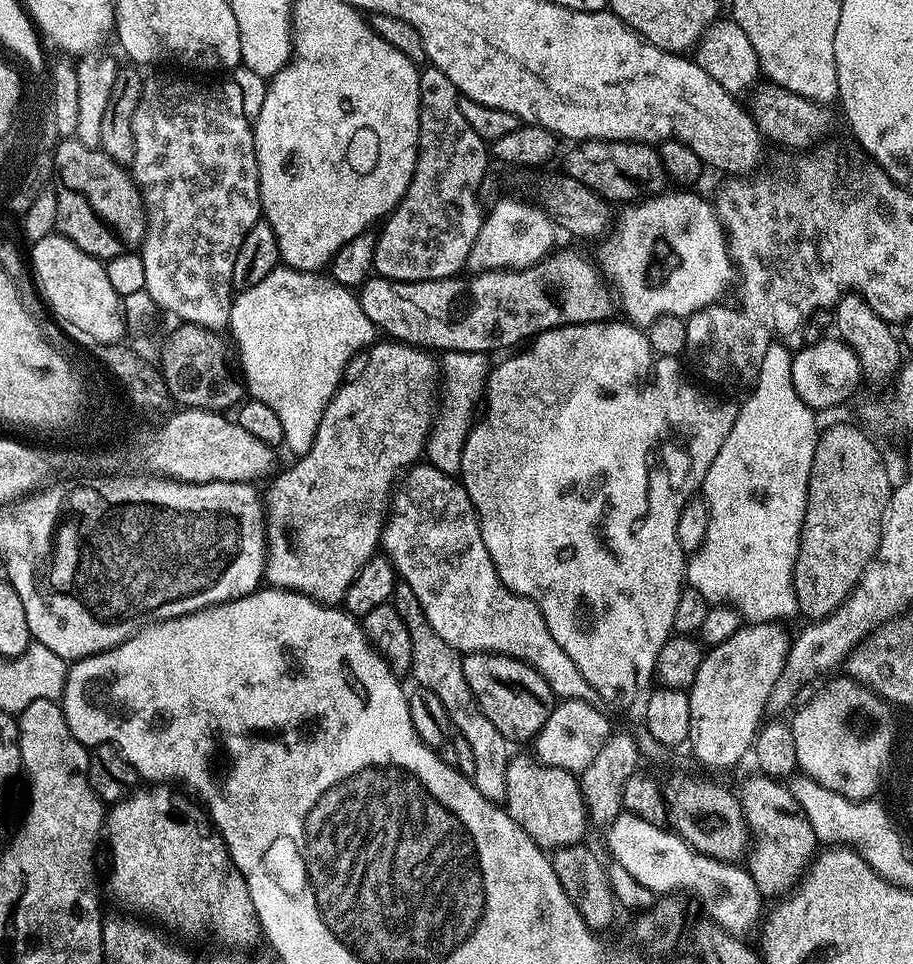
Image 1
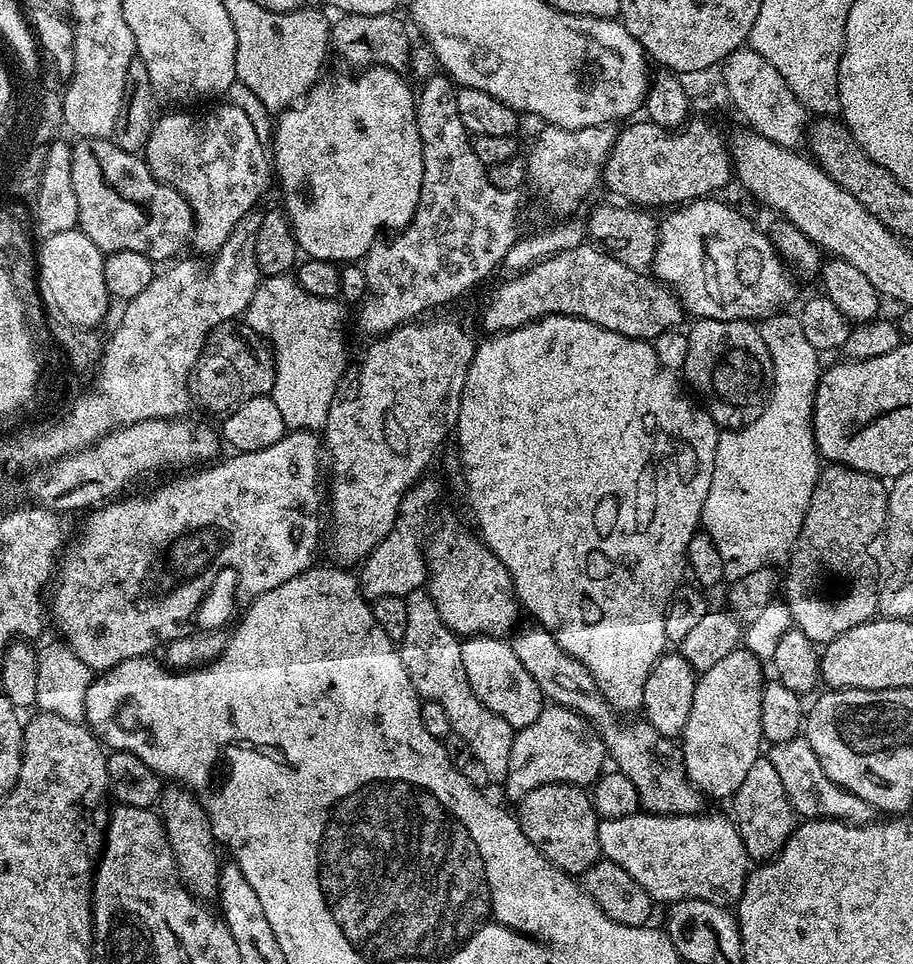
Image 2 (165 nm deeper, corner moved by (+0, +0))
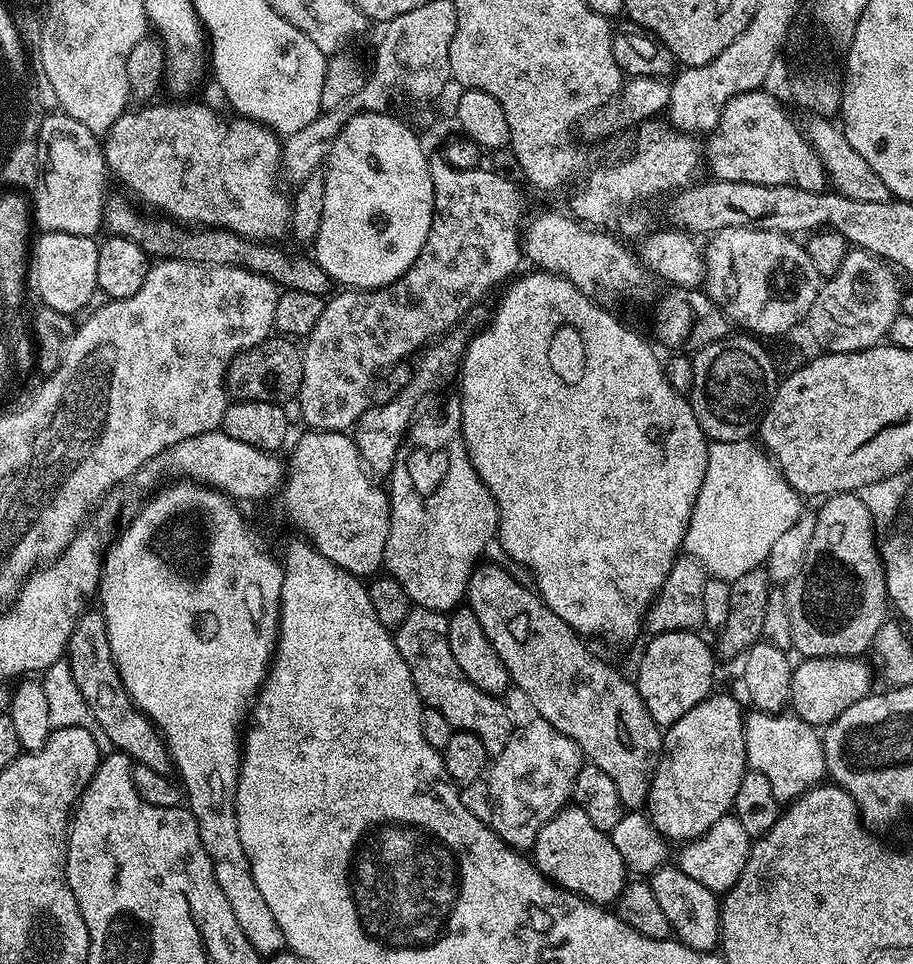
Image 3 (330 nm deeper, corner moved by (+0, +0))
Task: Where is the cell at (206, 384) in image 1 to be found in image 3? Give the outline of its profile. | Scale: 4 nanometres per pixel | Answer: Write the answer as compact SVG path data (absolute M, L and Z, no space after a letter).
M280 334L269 335L268 339L254 346L244 348L228 364L228 373L224 376L225 389L233 401L271 400L285 402L297 395L302 382L301 349L295 348L291 339Z

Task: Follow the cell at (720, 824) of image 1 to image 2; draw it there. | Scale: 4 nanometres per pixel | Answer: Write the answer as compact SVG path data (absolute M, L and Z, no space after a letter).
M521 627L511 637L510 643L514 654L518 654L518 662L522 662L526 670L530 670L530 678L538 682L538 686L551 703L560 704L563 708L575 708L579 716L584 716L592 722L604 740L611 763L612 760L616 763L613 764L615 771L626 774L626 778L634 782L641 809L654 816L697 815L706 800L702 793L688 782L681 745L673 737L658 734L658 730L654 730L654 726L650 726L643 718L637 719L637 724L623 724L620 721L623 719L604 701L604 695L596 688L594 678L586 670L586 666L566 654L566 650L558 646L558 642L546 629L531 627Z

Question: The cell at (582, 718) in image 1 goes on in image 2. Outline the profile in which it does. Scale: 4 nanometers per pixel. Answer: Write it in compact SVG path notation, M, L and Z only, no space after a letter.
M549 703L530 722L530 726L519 729L514 738L514 746L510 746L510 770L505 774L502 787L508 791L508 796L513 802L524 799L532 790L538 790L544 784L575 784L577 786L591 786L600 779L605 771L606 749L604 740L595 726L584 716L579 716L575 708L563 708L560 704Z

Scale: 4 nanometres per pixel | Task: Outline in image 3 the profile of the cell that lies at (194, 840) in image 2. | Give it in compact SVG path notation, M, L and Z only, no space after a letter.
M85 611L76 621L75 628L68 639L66 659L71 666L71 674L78 685L78 690L82 693L82 698L90 706L91 713L102 727L106 738L110 738L113 749L124 752L137 764L150 766L150 770L158 770L158 774L172 776L174 765L164 737L160 735L159 728L152 723L149 716L137 708L125 689L121 675L118 674L102 612Z

